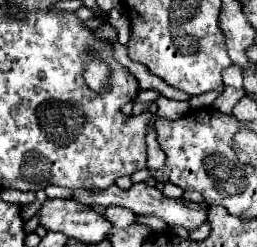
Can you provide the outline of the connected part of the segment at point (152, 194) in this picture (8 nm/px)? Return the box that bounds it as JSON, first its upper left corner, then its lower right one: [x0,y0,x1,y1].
[74,182,208,230]

